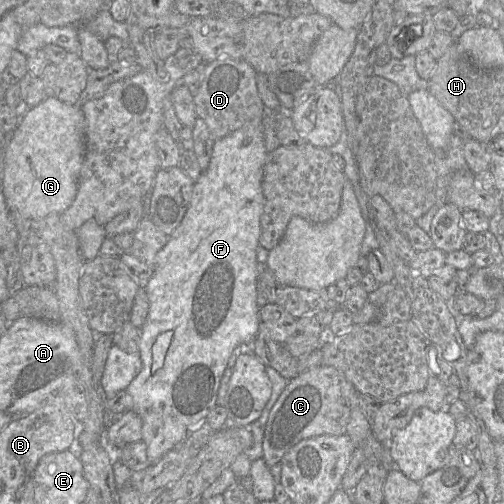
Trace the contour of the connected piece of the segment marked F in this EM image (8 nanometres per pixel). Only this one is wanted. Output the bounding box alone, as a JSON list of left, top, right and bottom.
[125,124,267,465]

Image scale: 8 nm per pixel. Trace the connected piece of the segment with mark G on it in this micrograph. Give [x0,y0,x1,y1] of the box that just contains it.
[2,95,85,219]

